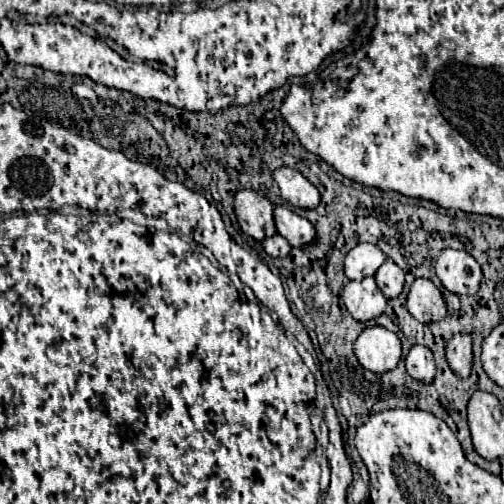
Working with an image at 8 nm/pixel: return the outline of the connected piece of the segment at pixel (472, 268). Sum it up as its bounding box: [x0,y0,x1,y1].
[435,248,483,296]

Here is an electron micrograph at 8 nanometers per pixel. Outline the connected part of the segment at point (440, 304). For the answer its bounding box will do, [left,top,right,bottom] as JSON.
[407,278,447,324]

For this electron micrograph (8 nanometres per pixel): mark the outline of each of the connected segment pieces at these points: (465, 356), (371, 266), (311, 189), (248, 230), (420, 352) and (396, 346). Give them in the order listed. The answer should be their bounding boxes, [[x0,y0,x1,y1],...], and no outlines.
[[447,334,473,378],[345,244,385,280],[273,168,321,208],[235,190,277,242],[405,346,435,384],[355,326,401,372]]

